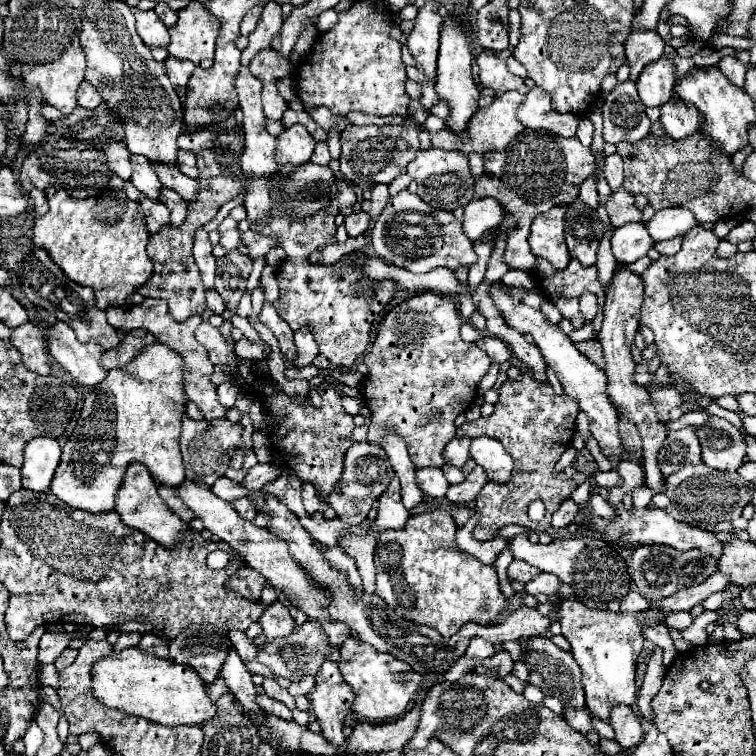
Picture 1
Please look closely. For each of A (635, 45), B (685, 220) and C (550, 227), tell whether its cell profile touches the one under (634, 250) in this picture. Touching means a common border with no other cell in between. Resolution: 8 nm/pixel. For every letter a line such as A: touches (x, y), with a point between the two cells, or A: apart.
A: apart
B: touches (648, 233)
C: apart

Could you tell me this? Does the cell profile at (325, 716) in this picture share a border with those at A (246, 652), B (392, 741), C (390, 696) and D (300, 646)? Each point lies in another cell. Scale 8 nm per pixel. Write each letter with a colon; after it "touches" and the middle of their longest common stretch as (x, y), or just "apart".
A: apart
B: touches (347, 744)
C: touches (347, 685)
D: touches (322, 665)

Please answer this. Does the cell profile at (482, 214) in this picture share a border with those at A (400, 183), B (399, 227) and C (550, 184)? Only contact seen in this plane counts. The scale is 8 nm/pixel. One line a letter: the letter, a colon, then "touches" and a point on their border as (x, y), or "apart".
A: apart
B: touches (465, 232)
C: touches (499, 203)

